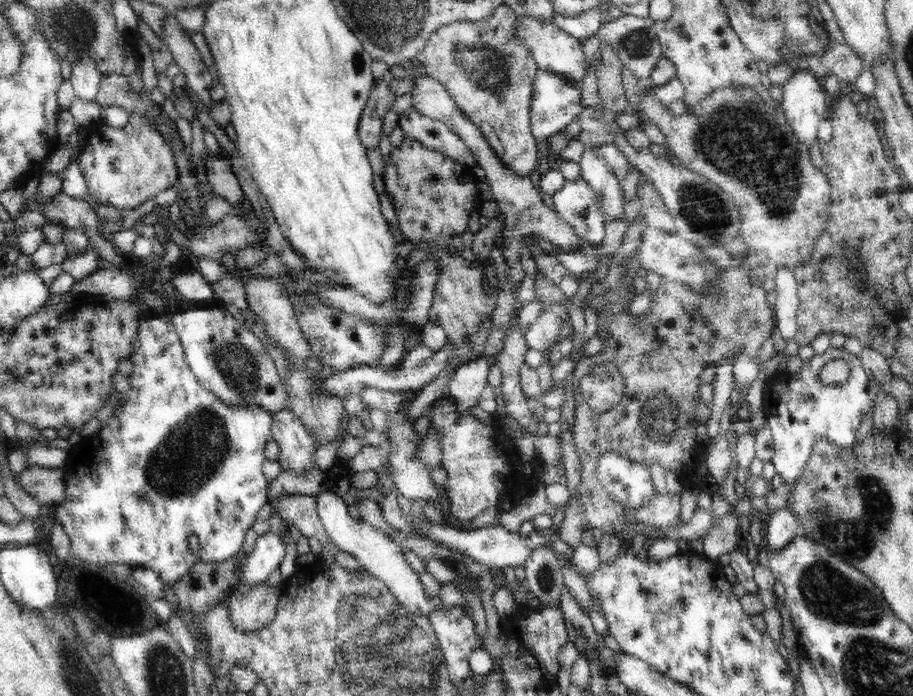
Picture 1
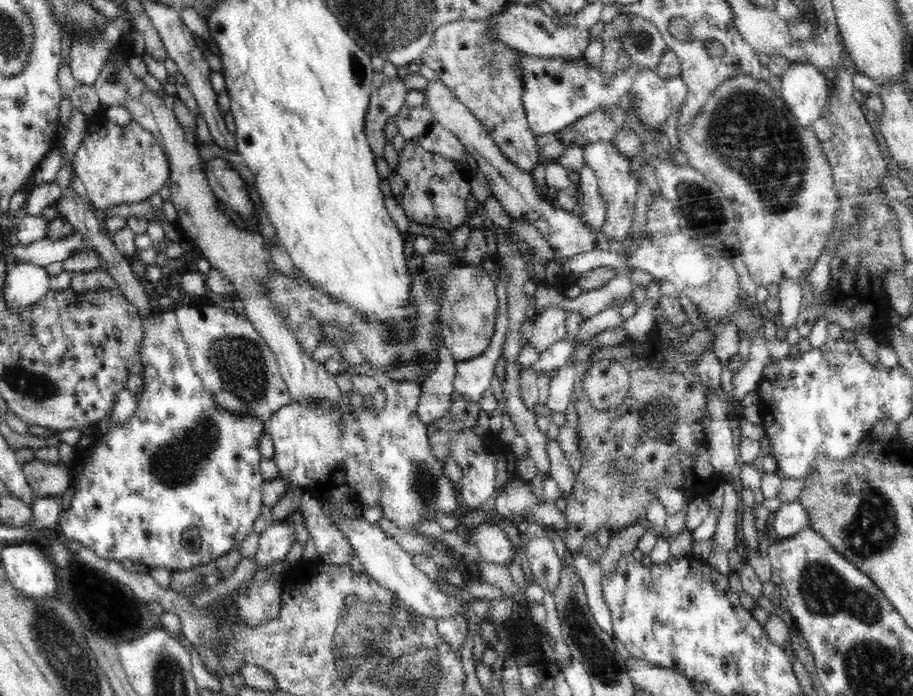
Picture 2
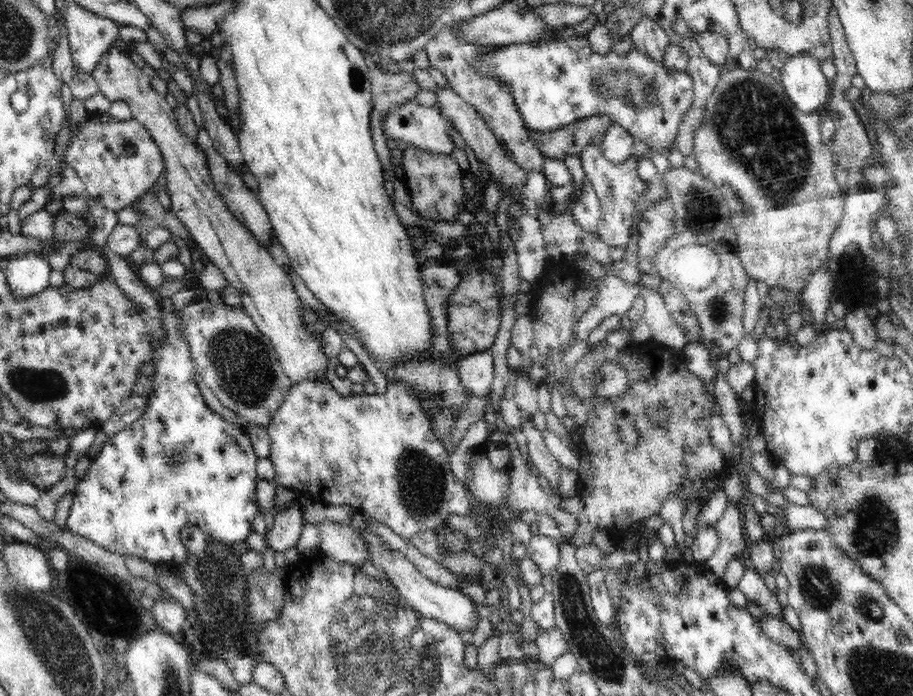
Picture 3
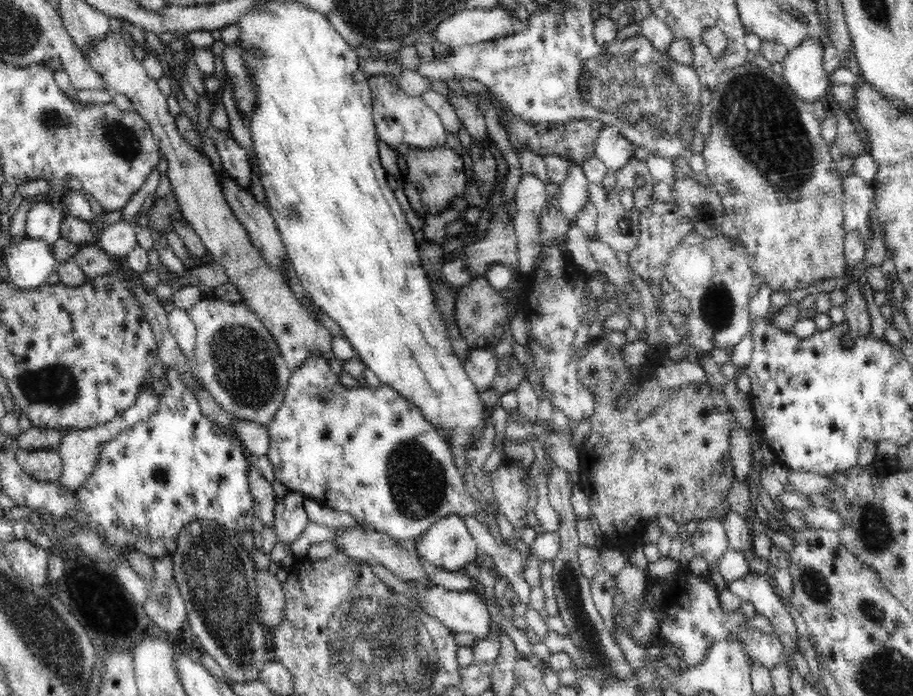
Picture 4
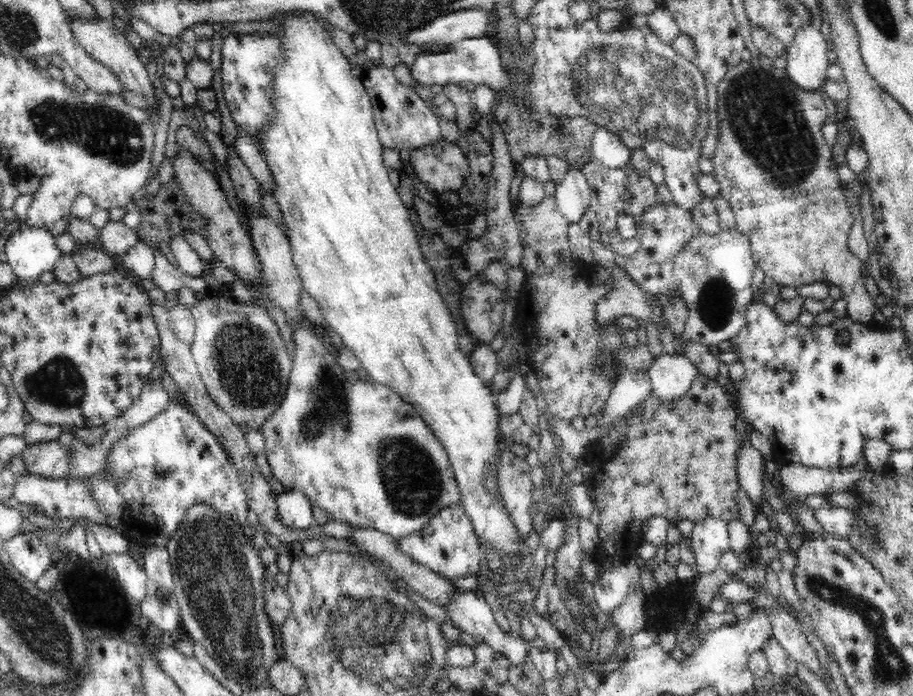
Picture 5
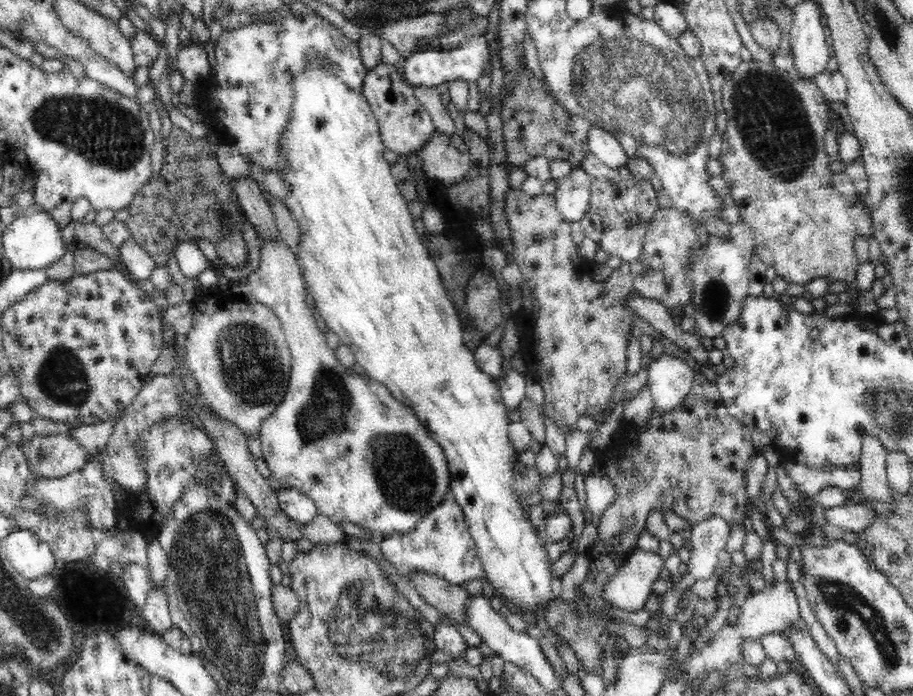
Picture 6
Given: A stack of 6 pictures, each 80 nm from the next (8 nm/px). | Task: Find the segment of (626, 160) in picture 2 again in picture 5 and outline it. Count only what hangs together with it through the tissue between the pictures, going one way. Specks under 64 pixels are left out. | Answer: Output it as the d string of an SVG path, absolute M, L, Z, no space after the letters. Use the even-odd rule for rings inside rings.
M594 158L590 159L586 164L584 164L581 171L586 175L591 189L589 208L597 214L597 219L600 223L600 242L602 242L606 248L609 248L612 252L614 252L614 254L624 256L626 259L632 258L632 256L638 251L638 248L640 248L640 238L642 238L643 234L643 228L640 224L640 222L642 222L642 214L644 214L649 207L652 207L658 203L656 200L657 187L653 184L652 180L650 180L648 171L639 172L634 170L630 163L624 168L609 169ZM624 190L627 190L630 192L630 194L632 194L632 198L630 198L630 200L624 201L624 199L622 199ZM620 214L628 214L628 216L634 217L636 234L632 239L625 239L618 231L618 224L616 223L616 220L618 220L618 216L620 216Z

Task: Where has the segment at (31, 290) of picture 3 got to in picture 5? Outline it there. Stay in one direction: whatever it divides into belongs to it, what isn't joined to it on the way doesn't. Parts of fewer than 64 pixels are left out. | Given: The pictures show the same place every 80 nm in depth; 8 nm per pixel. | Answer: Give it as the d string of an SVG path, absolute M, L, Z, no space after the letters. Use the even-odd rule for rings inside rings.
M26 221L6 239L5 253L16 280L36 282L39 274L52 270L62 256L48 229L32 227Z

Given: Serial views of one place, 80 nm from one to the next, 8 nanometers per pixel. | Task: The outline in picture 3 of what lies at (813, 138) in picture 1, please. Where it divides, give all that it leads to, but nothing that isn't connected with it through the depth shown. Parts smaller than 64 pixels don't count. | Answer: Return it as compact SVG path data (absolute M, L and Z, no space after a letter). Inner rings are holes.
M798 54L789 58L781 68L781 83L788 100L792 101L798 112L816 113L824 111L826 102L831 94L831 83L820 69L820 63L812 54Z

